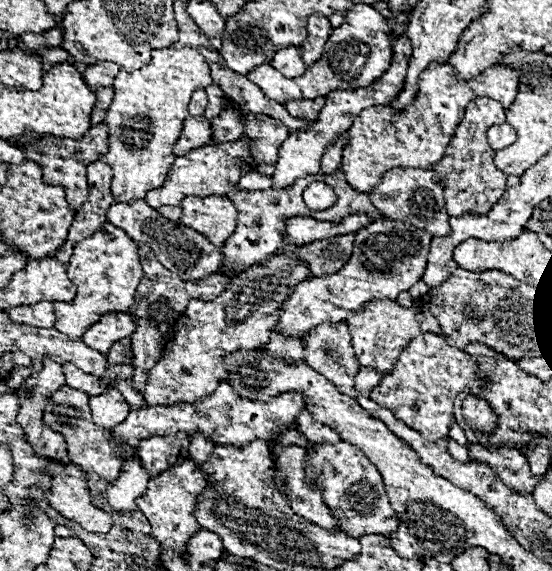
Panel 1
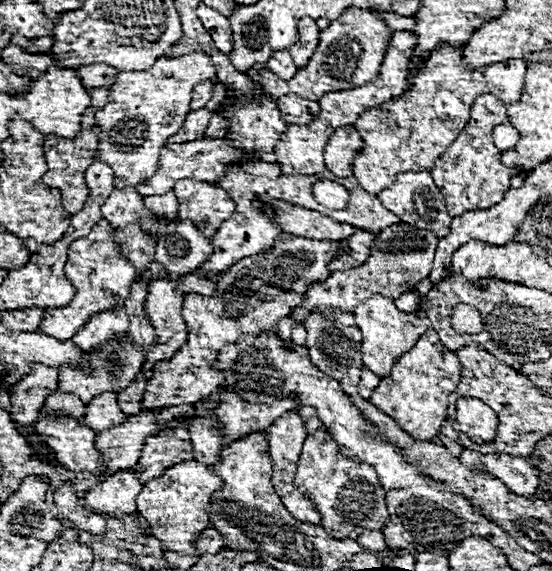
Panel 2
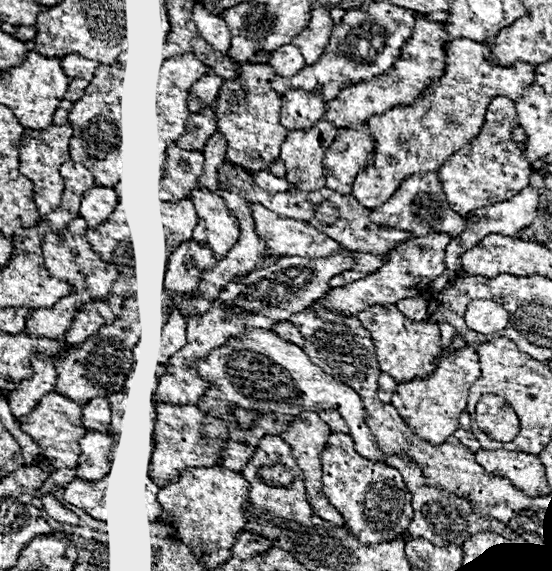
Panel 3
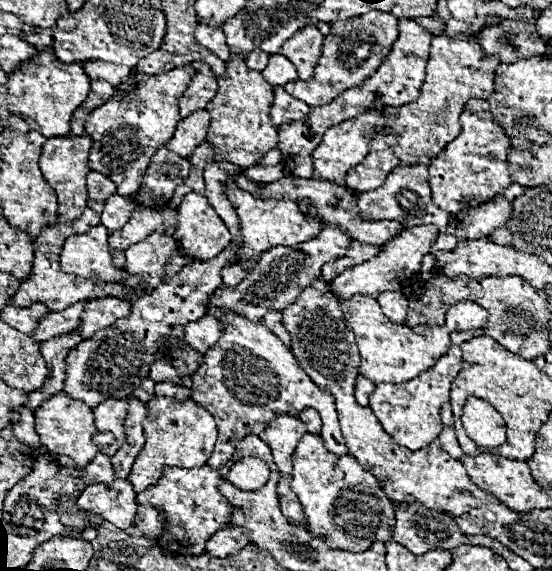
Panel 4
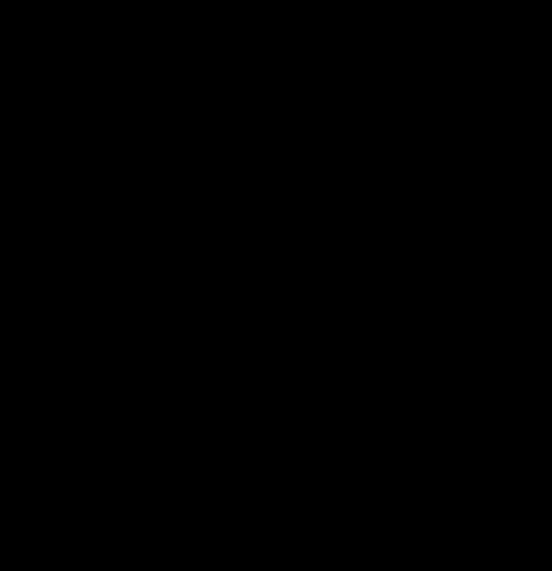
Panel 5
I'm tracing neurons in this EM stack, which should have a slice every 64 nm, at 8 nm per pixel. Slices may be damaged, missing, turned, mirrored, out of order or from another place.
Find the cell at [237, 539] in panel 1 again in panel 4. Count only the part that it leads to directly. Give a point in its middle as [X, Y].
[259, 512]

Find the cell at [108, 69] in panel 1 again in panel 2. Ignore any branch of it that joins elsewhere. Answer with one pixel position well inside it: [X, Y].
[95, 76]

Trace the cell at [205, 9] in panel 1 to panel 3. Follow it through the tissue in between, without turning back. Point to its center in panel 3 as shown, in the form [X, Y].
[212, 28]

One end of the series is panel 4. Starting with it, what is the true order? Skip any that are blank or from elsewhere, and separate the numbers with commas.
4, 3, 2, 1

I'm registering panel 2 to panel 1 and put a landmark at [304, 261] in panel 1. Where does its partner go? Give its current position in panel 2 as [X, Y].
[317, 256]

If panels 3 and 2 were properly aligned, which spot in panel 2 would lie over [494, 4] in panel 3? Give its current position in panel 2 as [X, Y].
[479, 2]

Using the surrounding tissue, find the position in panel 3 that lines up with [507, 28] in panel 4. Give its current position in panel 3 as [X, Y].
[532, 28]

